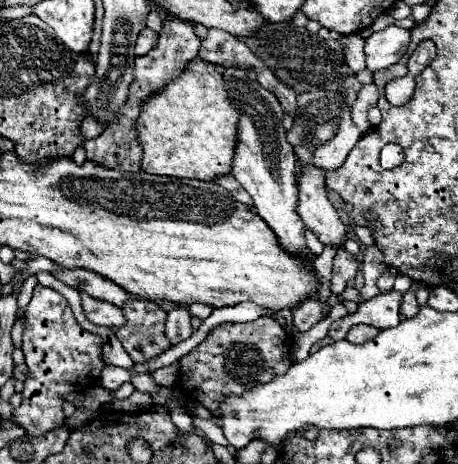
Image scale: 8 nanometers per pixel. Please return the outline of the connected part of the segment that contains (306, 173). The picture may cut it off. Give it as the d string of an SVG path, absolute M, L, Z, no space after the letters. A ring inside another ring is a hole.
M298 165L298 213L306 227L310 227L316 237L326 245L342 245L346 227L340 221L336 209L328 201L326 183L324 183L326 171L316 169L314 165Z

